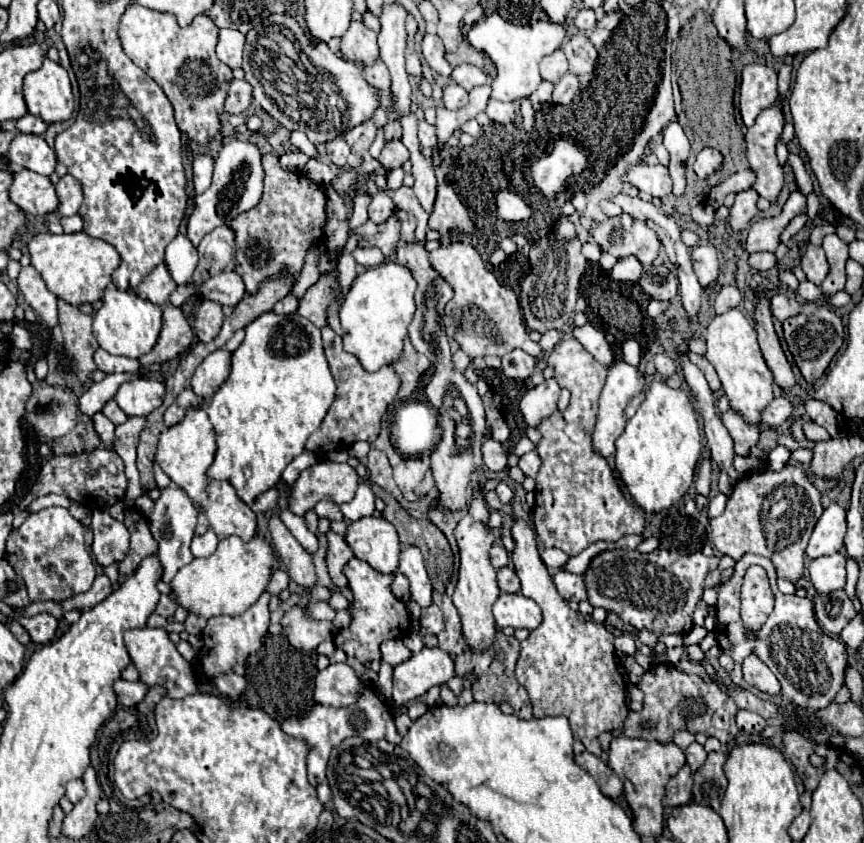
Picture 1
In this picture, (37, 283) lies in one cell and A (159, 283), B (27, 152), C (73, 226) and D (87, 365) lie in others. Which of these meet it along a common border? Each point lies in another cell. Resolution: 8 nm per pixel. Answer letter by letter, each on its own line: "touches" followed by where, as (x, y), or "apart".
A: apart
B: apart
C: apart
D: touches (58, 310)

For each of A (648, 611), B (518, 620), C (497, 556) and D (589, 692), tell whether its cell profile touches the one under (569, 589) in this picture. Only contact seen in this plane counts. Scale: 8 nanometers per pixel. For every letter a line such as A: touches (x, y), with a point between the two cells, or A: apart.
A: touches (585, 588)
B: apart
C: apart
D: touches (557, 589)

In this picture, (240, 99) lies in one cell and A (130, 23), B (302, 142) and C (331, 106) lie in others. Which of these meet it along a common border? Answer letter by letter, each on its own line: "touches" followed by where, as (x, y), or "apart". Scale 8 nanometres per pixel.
A: touches (226, 95)
B: apart
C: touches (252, 89)

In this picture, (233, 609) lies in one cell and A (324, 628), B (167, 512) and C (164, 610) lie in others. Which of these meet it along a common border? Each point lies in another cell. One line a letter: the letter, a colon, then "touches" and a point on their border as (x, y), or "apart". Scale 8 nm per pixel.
A: apart
B: touches (179, 569)
C: touches (173, 600)

